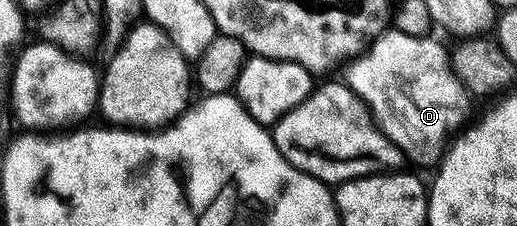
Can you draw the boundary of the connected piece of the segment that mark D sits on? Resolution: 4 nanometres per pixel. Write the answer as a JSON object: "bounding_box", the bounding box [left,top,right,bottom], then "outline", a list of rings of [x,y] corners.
{"bounding_box":[348,30,471,168],"outline":[[[386,30],[348,67],[348,87],[360,95],[378,127],[410,164],[432,168],[444,156],[451,136],[470,122],[471,92],[457,74],[447,47],[445,51],[433,37],[420,39]]]}

